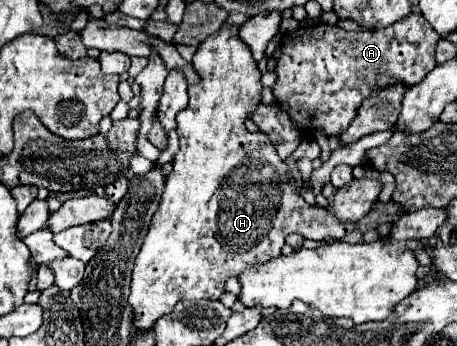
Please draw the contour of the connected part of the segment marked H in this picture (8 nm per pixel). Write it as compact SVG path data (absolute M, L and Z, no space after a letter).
M221 26L221 30L213 36L209 36L201 46L199 50L195 52L193 56L193 68L197 70L197 74L201 76L201 82L199 84L193 84L189 86L189 106L185 110L181 110L177 114L177 134L179 134L179 142L181 142L181 148L179 152L175 154L173 158L173 170L171 174L167 176L167 182L165 182L165 190L163 190L163 196L161 196L161 202L159 202L159 208L157 212L153 214L153 220L151 220L151 226L149 226L149 232L143 240L143 246L141 246L141 252L135 260L135 268L133 268L133 280L131 280L131 294L129 294L129 304L133 306L133 312L135 312L135 328L137 330L149 330L155 320L163 314L167 314L169 310L173 310L173 306L179 302L179 300L185 300L185 298L193 298L193 300L199 300L199 298L207 298L207 300L217 300L223 292L223 284L229 276L237 276L241 274L243 270L251 268L255 262L257 264L265 264L277 256L281 256L281 248L285 244L285 236L291 234L291 232L299 232L303 234L305 238L311 238L311 240L329 240L329 238L343 238L345 234L353 232L355 230L355 222L341 222L335 218L333 212L325 210L325 208L319 208L317 204L315 206L309 206L301 194L295 192L295 186L289 186L285 184L285 174L291 172L287 168L285 162L281 162L281 158L277 156L275 152L275 146L271 144L271 140L267 138L267 134L263 132L247 132L243 122L247 120L249 112L255 108L255 104L261 100L261 72L257 68L257 62L251 58L251 50L239 40L237 36L237 26Z

